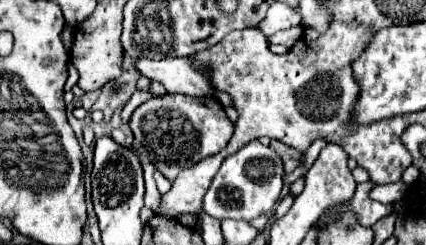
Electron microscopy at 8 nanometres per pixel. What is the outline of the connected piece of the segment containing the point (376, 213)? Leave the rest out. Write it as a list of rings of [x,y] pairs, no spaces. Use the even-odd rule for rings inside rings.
[[[371,181],[357,185],[357,193],[355,193],[355,197],[349,201],[349,209],[353,211],[353,215],[357,217],[357,221],[359,221],[361,225],[365,225],[367,229],[371,229],[371,227],[375,225],[377,219],[381,219],[381,217],[385,217],[385,215],[391,213],[389,205],[371,201],[371,199],[367,197],[371,187],[373,187]]]

